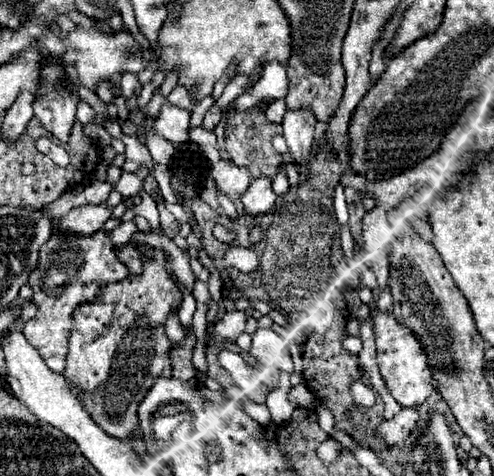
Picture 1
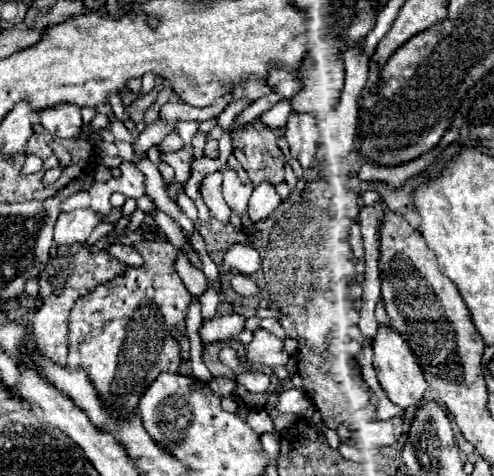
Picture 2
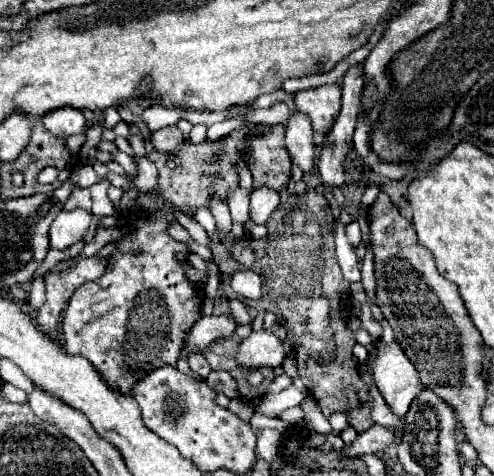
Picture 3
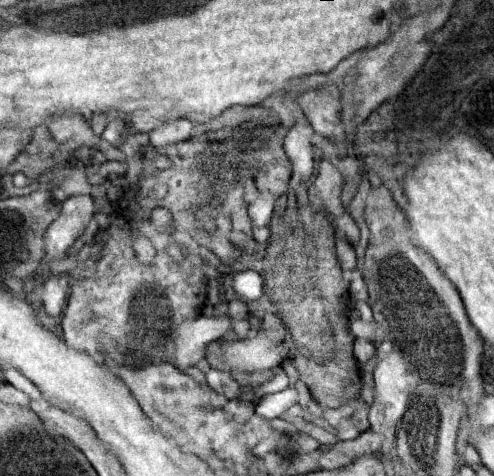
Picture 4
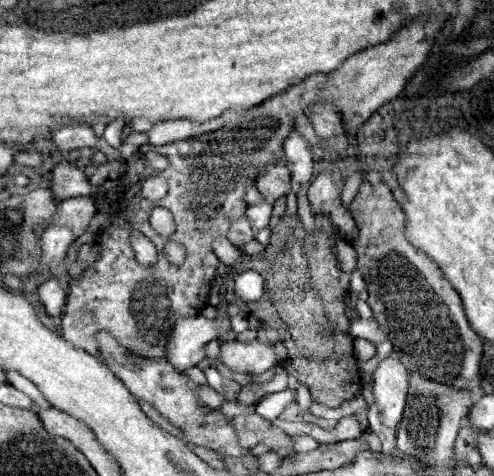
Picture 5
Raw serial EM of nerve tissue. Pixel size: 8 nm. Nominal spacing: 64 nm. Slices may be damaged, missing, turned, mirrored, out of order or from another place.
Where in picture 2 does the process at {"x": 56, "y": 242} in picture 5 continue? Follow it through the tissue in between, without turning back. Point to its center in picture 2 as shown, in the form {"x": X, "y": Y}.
{"x": 70, "y": 228}

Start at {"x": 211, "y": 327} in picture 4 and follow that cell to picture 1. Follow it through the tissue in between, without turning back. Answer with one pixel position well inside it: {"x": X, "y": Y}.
{"x": 233, "y": 324}

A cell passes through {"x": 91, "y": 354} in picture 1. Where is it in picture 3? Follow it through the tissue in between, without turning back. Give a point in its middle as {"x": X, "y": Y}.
{"x": 132, "y": 321}

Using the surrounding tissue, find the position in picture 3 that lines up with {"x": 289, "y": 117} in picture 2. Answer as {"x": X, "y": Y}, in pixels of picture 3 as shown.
{"x": 289, "y": 114}

